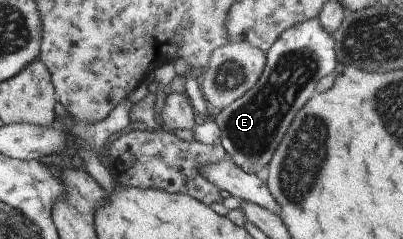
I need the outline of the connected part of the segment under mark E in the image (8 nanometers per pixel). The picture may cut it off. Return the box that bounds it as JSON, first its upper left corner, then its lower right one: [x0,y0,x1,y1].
[213,16,337,174]

